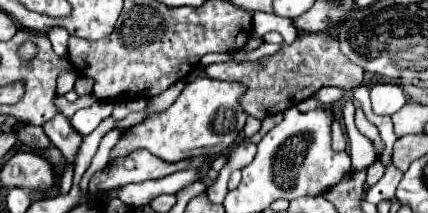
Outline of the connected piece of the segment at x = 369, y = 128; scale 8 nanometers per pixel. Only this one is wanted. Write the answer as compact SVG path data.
M360 108L356 110L356 128L358 128L360 134L364 134L374 144L374 152L376 152L376 156L380 156L382 150L384 150L384 142L382 142L380 134L378 134L378 128L372 122L366 120L366 116L364 116L364 112Z

